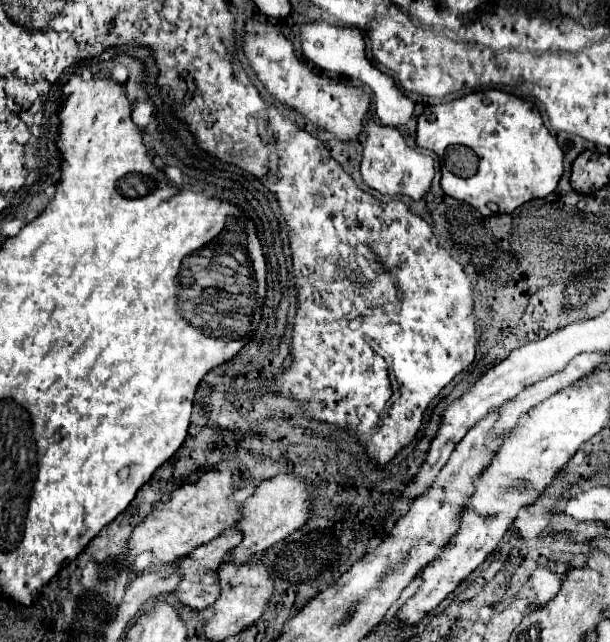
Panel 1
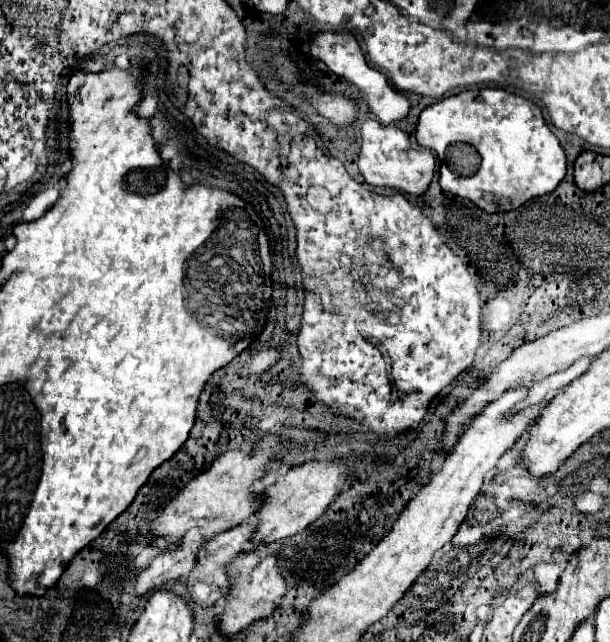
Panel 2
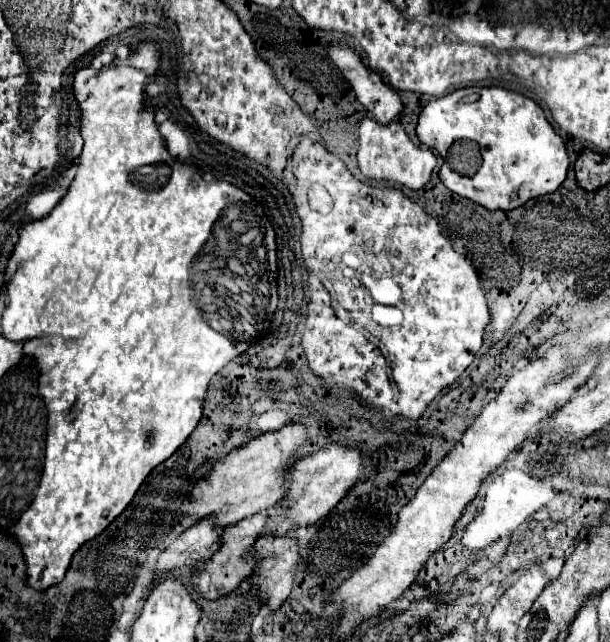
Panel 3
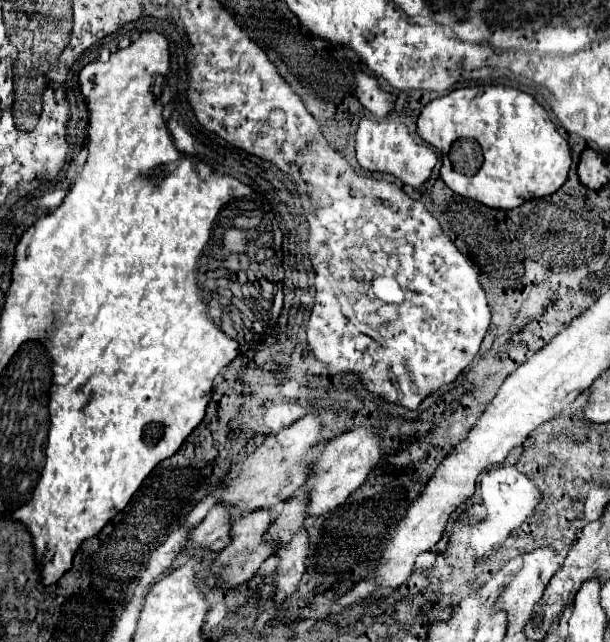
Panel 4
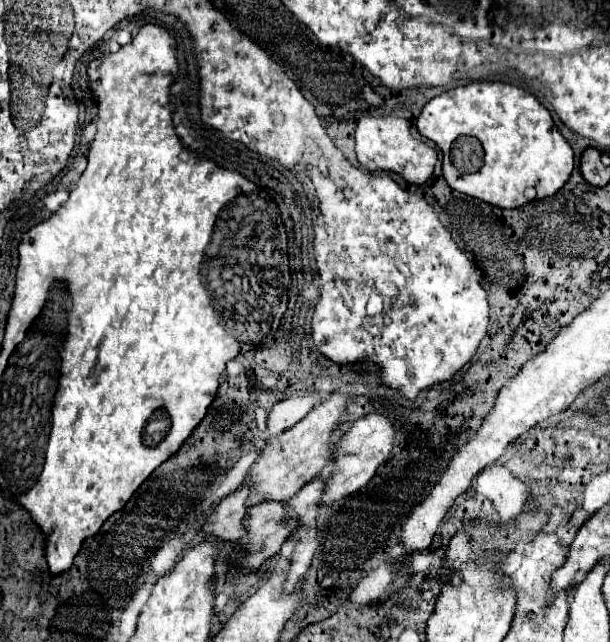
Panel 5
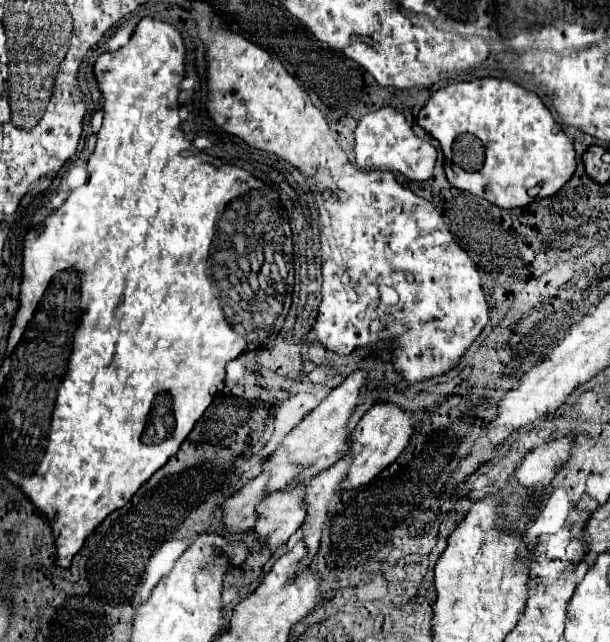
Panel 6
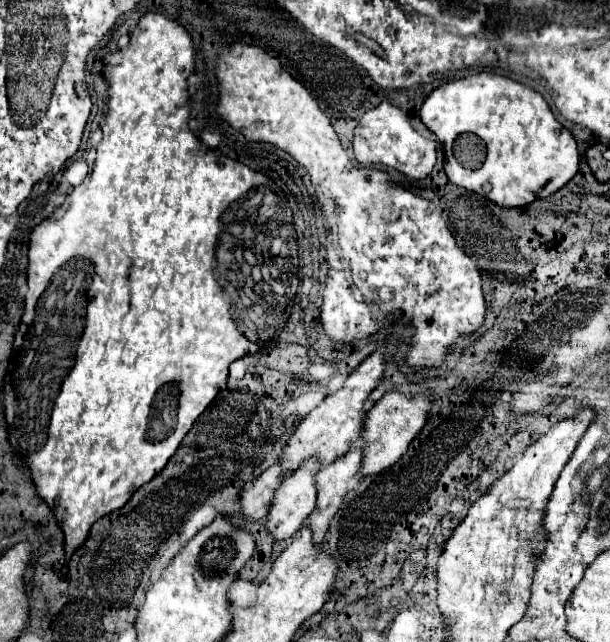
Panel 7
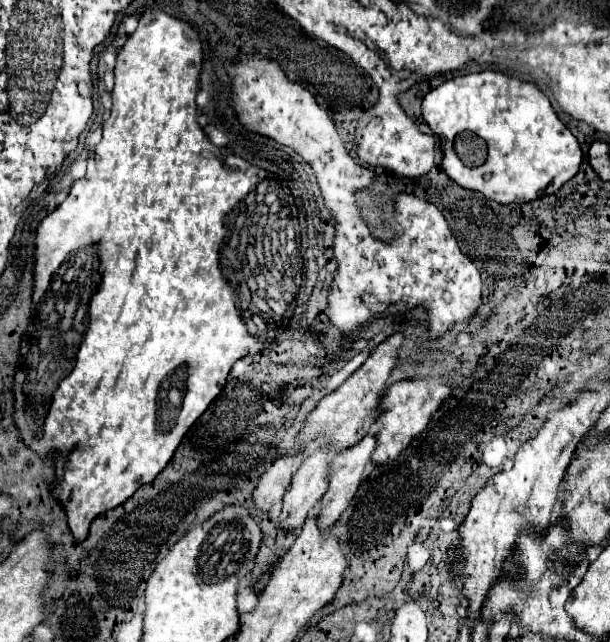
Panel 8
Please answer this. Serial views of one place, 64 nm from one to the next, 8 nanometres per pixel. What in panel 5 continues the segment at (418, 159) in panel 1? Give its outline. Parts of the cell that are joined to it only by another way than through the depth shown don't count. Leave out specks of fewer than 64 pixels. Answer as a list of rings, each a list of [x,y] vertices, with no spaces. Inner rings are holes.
[[[363,114],[358,119],[356,156],[358,156],[360,166],[364,166],[366,170],[396,172],[410,184],[424,184],[432,176],[432,170],[436,164],[436,152],[424,142],[414,140],[410,136],[408,121],[391,115],[375,118],[369,114]]]

